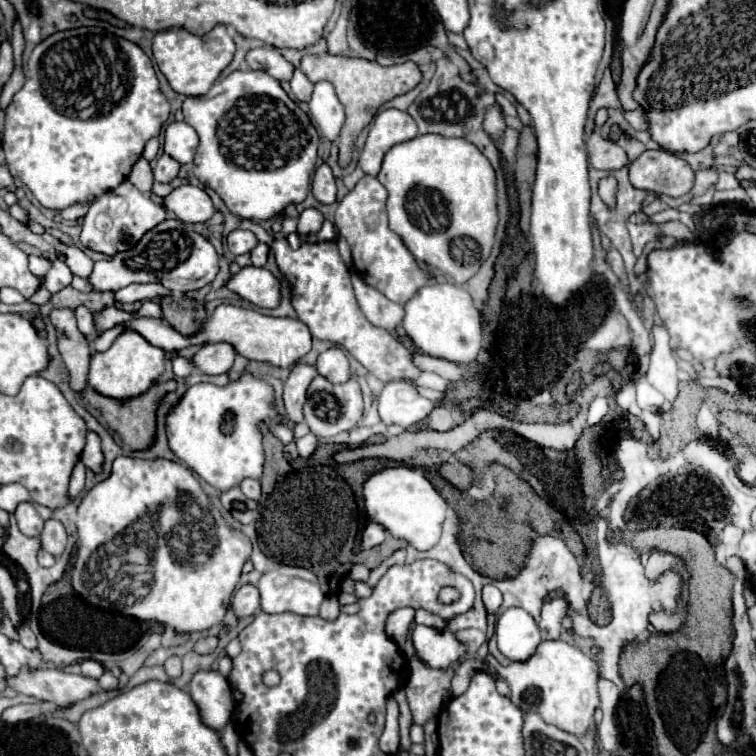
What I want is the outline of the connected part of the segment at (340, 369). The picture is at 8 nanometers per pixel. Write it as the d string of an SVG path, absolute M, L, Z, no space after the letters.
M332 347L328 351L324 351L318 357L316 363L316 371L320 375L324 375L330 383L344 383L350 379L350 363L346 359L346 353L338 347Z

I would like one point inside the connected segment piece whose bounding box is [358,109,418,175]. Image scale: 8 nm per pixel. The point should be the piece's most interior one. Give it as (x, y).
(391, 126)

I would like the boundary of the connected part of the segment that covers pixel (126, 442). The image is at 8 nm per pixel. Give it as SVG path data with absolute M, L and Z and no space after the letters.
M170 379L170 381L164 381L164 383L154 383L146 393L138 395L138 397L132 397L132 399L112 399L112 397L106 397L98 391L94 391L92 387L86 387L84 391L80 391L78 395L78 401L84 403L84 407L100 421L100 425L104 429L108 429L108 433L114 437L114 441L124 449L124 451L136 451L136 449L146 449L152 445L152 439L154 439L154 421L156 421L156 409L158 409L158 403L162 399L164 393L168 391L174 391L176 389L176 381Z

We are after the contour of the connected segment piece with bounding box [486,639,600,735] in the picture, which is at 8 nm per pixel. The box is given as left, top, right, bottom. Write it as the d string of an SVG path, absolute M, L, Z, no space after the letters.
M562 639L542 641L534 655L524 663L510 663L499 667L492 655L486 656L486 663L502 673L510 687L510 701L522 713L536 713L544 723L556 725L572 735L582 735L594 719L594 711L600 705L598 699L598 671L592 655L568 645Z

